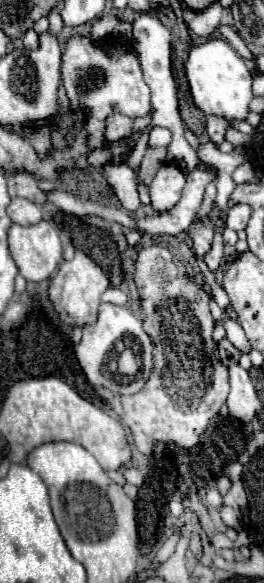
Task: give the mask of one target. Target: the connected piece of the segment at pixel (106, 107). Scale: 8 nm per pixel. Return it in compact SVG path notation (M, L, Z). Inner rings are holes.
M88 36L68 40L62 54L62 80L70 98L70 108L82 108L88 112L86 128L90 132L90 146L94 148L102 146L104 124L112 112L120 112L130 118L146 116L150 112L150 88L142 78L138 56L124 54L120 58L112 58L104 48L92 44Z

